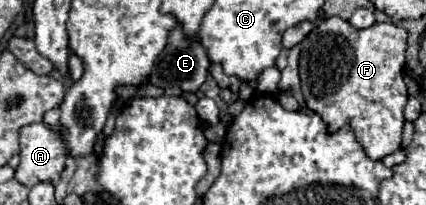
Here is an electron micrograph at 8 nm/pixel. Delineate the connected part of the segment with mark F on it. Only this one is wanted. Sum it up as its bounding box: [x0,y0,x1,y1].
[300,16,408,160]

